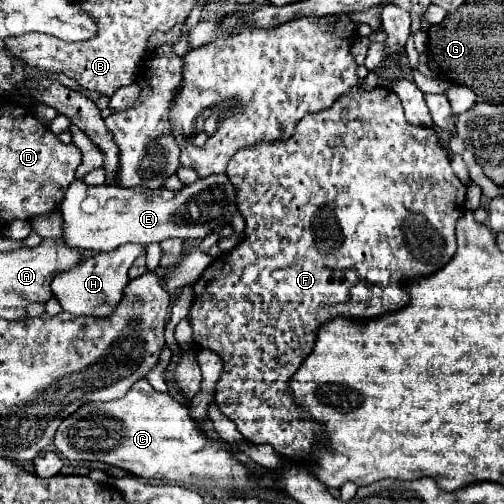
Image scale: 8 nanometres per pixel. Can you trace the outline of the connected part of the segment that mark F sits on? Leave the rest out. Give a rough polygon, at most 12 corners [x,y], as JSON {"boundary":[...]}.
{"boundary":[[390,89],[226,169],[194,283],[218,409],[298,465],[288,381],[334,317],[410,303],[466,187]]}

